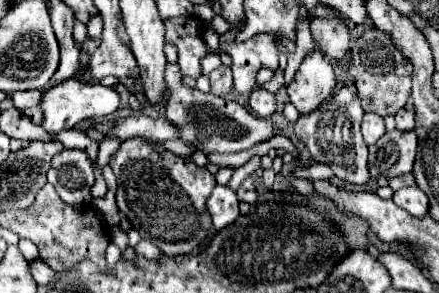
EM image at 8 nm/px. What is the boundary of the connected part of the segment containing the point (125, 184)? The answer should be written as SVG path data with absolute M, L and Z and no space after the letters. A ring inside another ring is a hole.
M126 139L110 159L118 179L116 203L130 219L142 239L152 241L166 255L186 255L196 251L212 231L206 199L216 185L206 167L196 167L190 157L174 155L152 139Z

